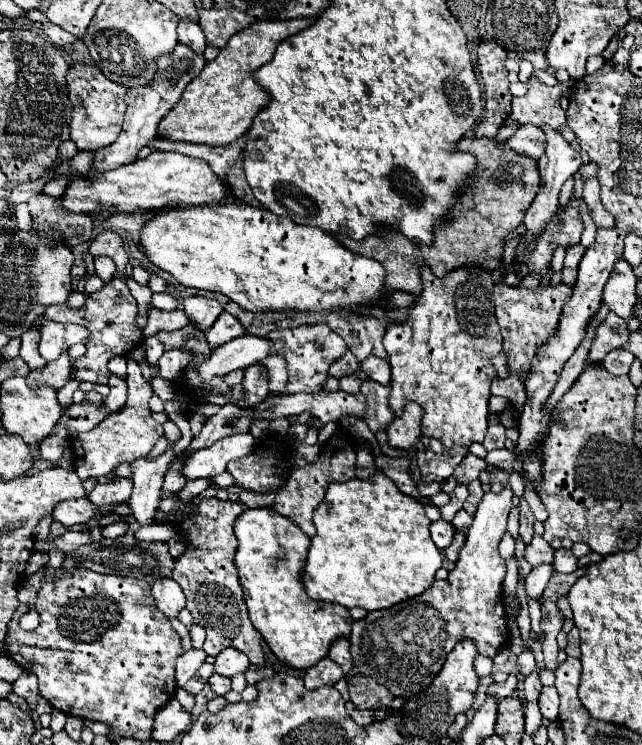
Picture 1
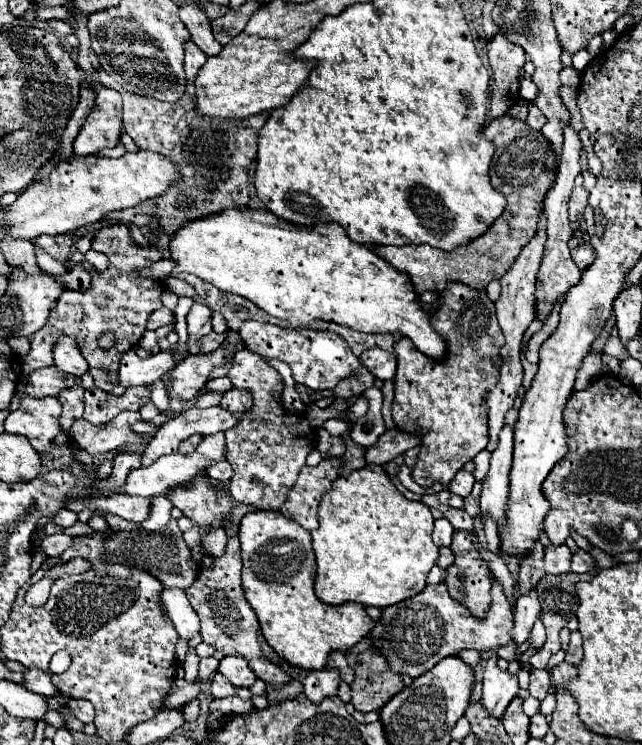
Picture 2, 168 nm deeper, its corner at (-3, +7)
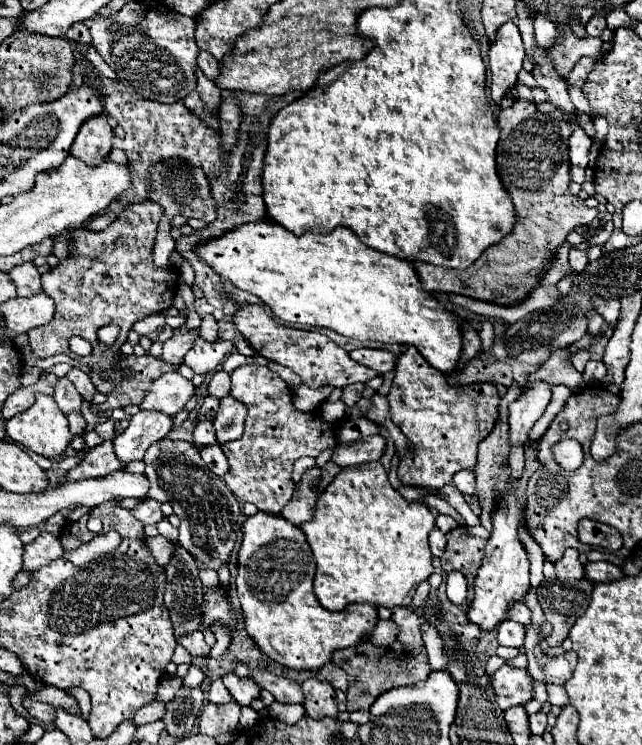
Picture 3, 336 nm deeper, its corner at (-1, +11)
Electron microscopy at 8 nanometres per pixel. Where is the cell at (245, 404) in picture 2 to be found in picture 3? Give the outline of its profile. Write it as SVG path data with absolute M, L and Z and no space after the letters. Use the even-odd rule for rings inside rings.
M227 395L219 403L219 411L215 417L215 433L219 443L227 443L239 439L243 435L243 423L247 417L247 407L239 399Z

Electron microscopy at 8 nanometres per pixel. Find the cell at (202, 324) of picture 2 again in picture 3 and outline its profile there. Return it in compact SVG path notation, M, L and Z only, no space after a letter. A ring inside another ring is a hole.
M201 335L195 337L193 347L185 355L185 363L195 371L195 373L211 373L227 353L233 353L233 343L229 341L215 341L207 343Z

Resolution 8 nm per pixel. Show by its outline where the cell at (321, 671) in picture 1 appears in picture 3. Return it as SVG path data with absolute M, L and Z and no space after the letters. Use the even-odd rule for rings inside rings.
M309 677L301 683L303 695L305 695L305 713L309 717L337 717L337 699L335 689L329 685L329 681L319 681L317 677Z

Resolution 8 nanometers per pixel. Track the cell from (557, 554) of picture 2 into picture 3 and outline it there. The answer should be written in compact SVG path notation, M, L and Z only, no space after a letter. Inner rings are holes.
M567 549L565 555L555 561L555 571L557 571L557 579L565 581L565 579L583 579L583 565L577 559L579 551L575 549Z

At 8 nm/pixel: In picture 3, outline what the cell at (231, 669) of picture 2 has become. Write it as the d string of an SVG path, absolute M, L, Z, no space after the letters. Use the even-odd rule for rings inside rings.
M225 673L223 677L223 683L225 687L229 689L229 693L233 695L233 699L239 703L239 705L249 705L251 699L259 697L259 685L249 679L249 677L237 677L235 673Z

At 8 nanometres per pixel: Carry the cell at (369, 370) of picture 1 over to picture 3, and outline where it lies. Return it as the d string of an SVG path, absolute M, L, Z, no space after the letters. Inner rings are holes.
M355 349L349 355L357 363L375 369L379 375L385 375L395 369L395 355L387 349Z

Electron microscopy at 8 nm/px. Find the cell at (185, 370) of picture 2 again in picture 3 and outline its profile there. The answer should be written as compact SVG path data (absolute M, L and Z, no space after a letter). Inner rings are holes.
M169 371L163 377L155 379L155 385L151 385L147 397L139 407L163 413L179 413L193 395L193 381L185 379L179 371Z

